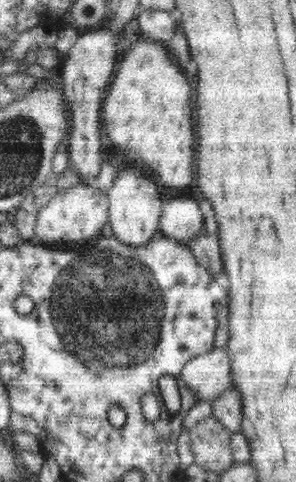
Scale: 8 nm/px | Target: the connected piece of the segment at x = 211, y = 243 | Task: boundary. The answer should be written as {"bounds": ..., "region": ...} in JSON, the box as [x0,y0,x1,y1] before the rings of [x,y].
{"bounds":[188,232,224,277],"region":[[[201,232],[189,243],[188,249],[192,252],[193,257],[207,269],[213,277],[216,273],[224,272],[221,251],[219,251],[218,235],[213,233]]]}

